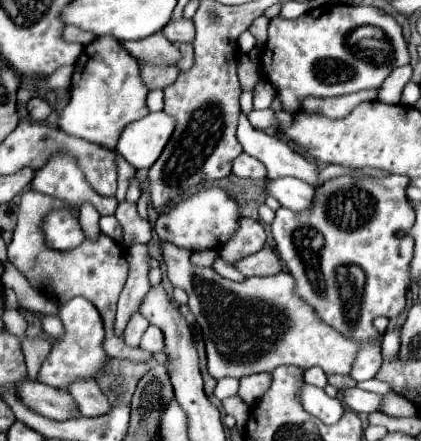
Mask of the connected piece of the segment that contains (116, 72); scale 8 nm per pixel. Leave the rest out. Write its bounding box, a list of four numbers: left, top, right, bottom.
[60,35,148,149]

